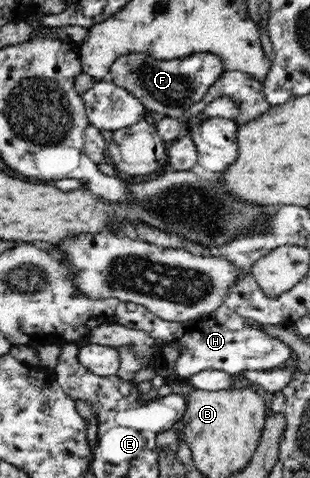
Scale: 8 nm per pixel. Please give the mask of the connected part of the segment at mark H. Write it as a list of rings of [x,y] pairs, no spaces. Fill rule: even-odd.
[[[119,301],[115,321],[128,329],[144,331],[154,340],[164,341],[164,345],[176,346],[179,358],[173,365],[173,374],[180,380],[190,379],[205,370],[218,369],[231,375],[239,375],[244,371],[278,370],[286,367],[286,361],[292,359],[291,348],[286,343],[248,326],[245,319],[226,307],[226,304],[193,321],[168,322],[151,313],[143,305]]]

